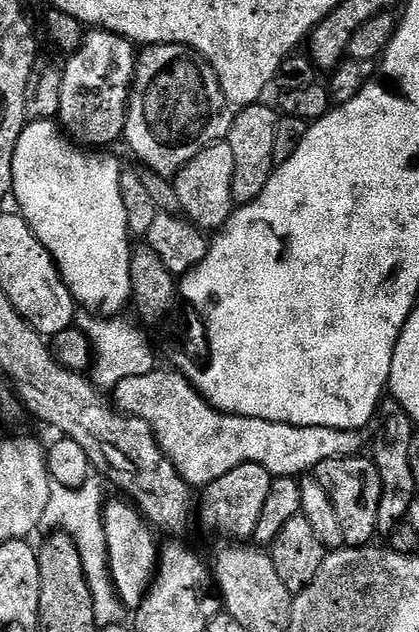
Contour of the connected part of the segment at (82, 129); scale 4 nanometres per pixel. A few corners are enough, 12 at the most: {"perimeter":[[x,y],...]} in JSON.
{"perimeter":[[87,32],[61,66],[61,128],[82,147],[126,132],[134,42]]}

